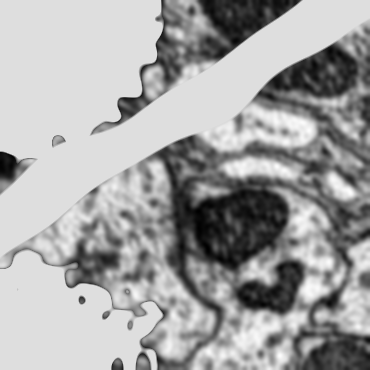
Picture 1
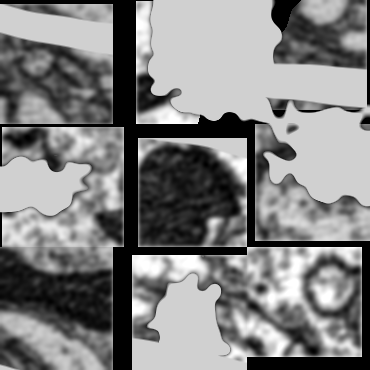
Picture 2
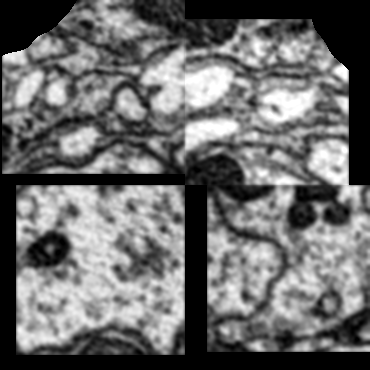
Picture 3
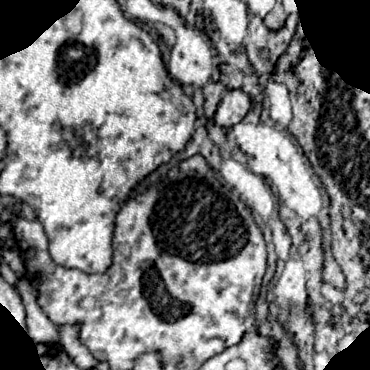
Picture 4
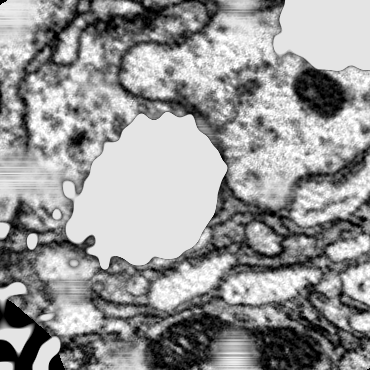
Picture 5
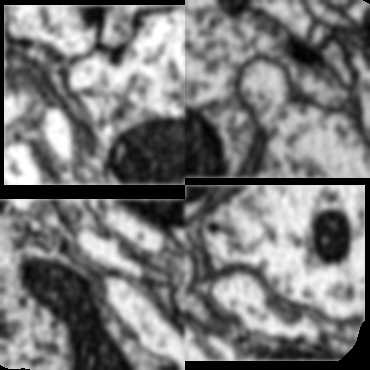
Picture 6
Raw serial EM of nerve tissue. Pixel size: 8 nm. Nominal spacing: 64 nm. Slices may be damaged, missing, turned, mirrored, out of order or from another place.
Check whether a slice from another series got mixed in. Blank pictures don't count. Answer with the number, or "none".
none

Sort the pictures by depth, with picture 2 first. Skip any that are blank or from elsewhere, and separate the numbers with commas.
2, 6, 5, 4, 1, 3

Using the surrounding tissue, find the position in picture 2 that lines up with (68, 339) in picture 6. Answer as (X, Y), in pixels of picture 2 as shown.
(59, 268)

